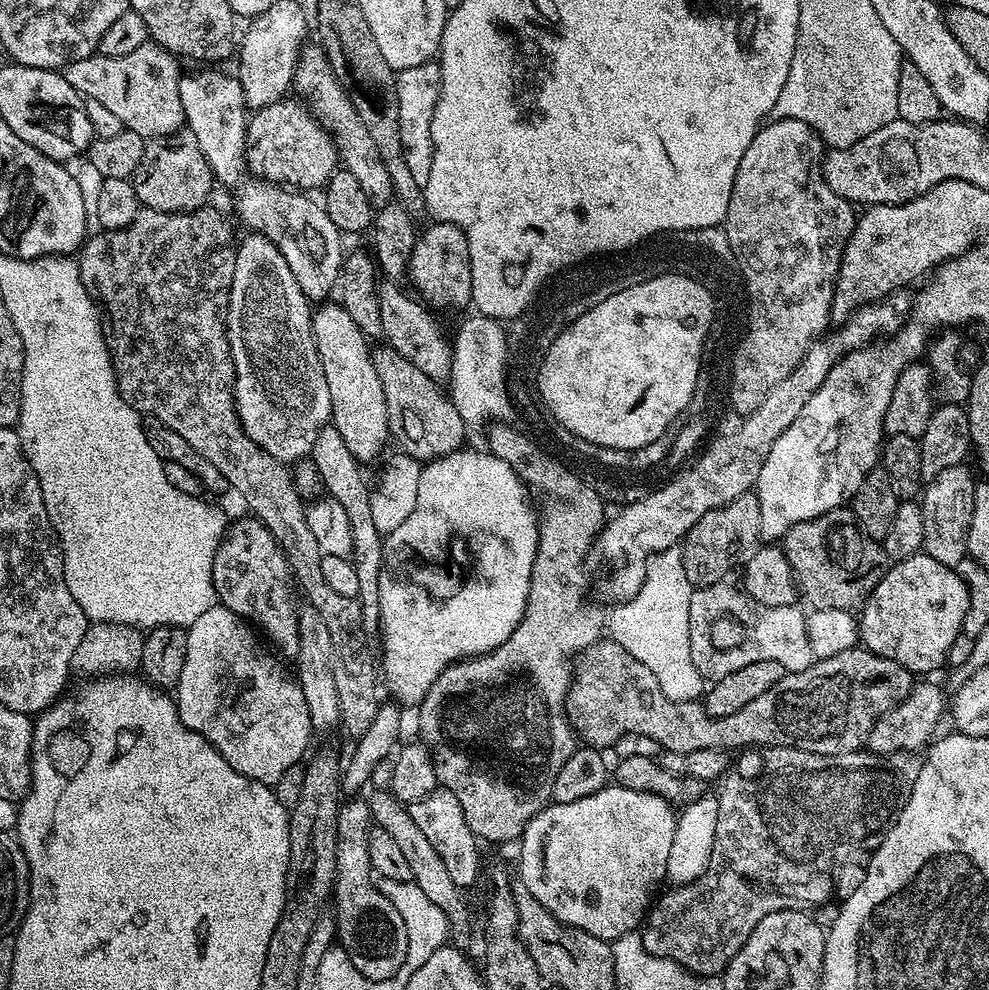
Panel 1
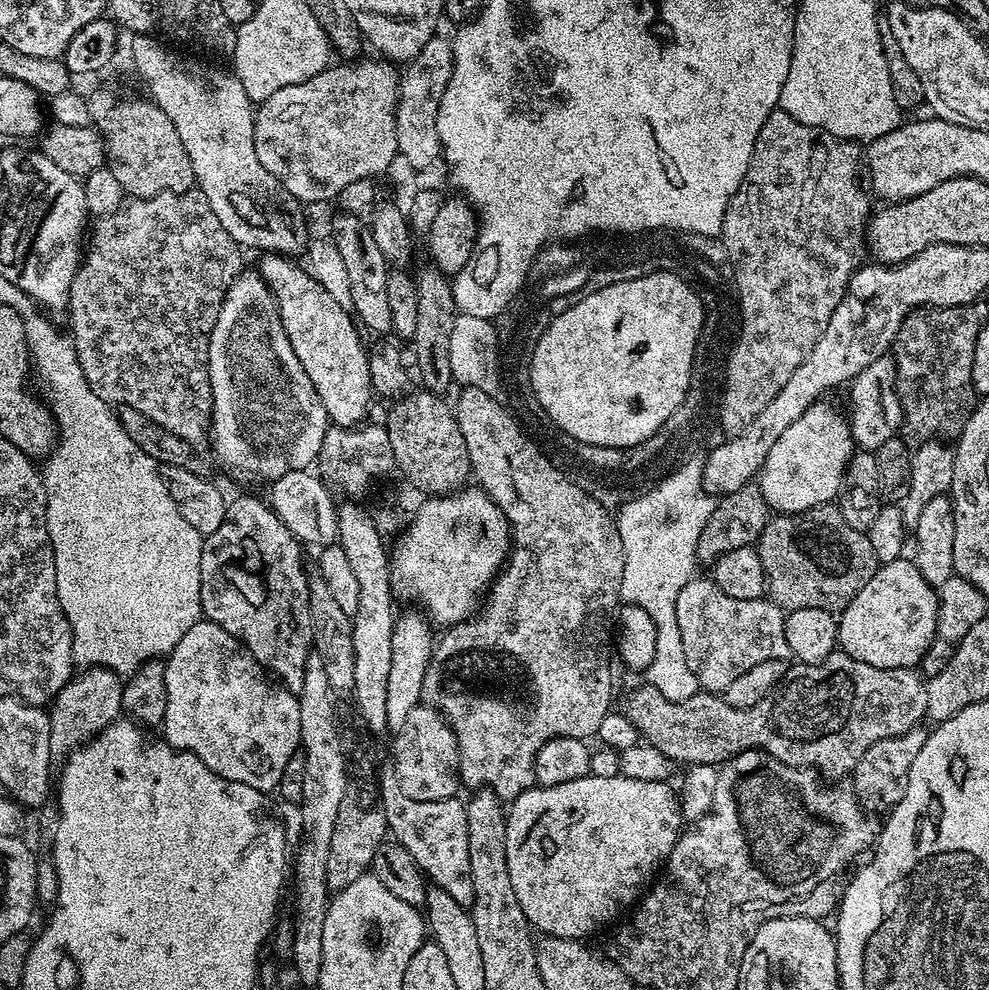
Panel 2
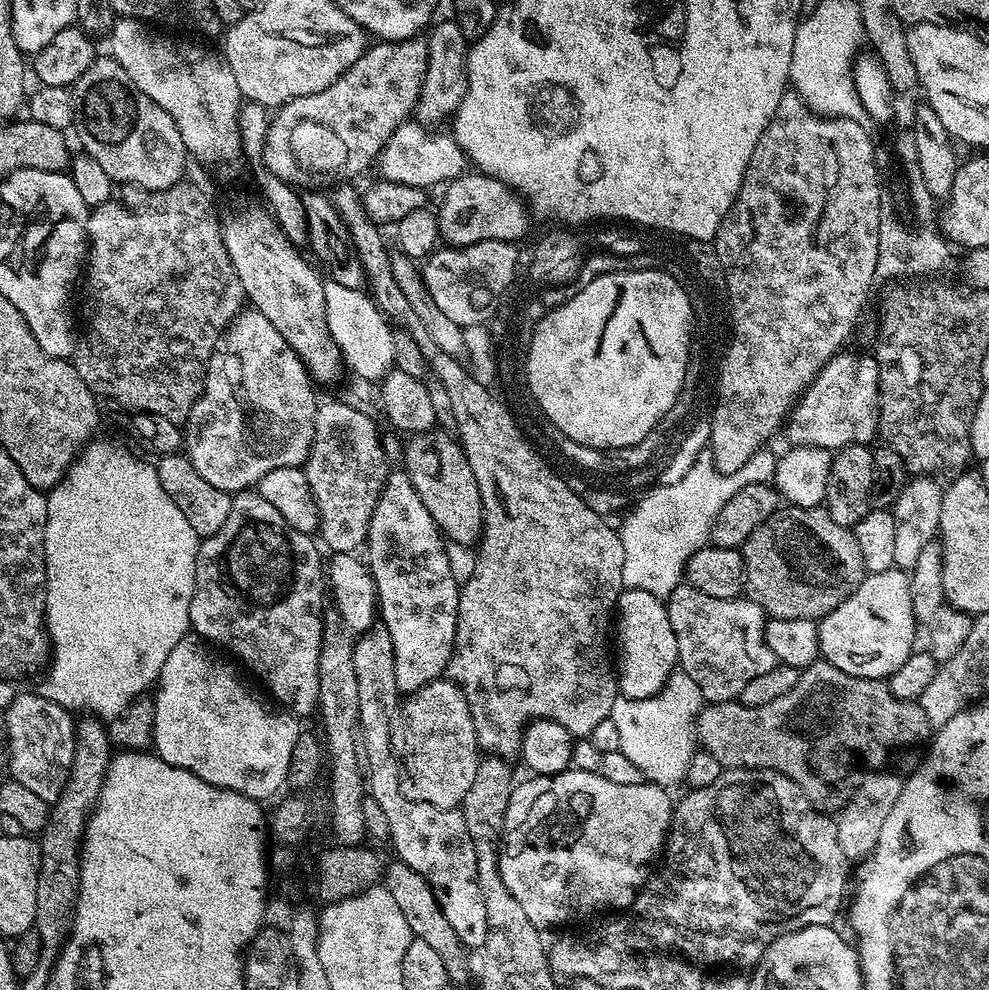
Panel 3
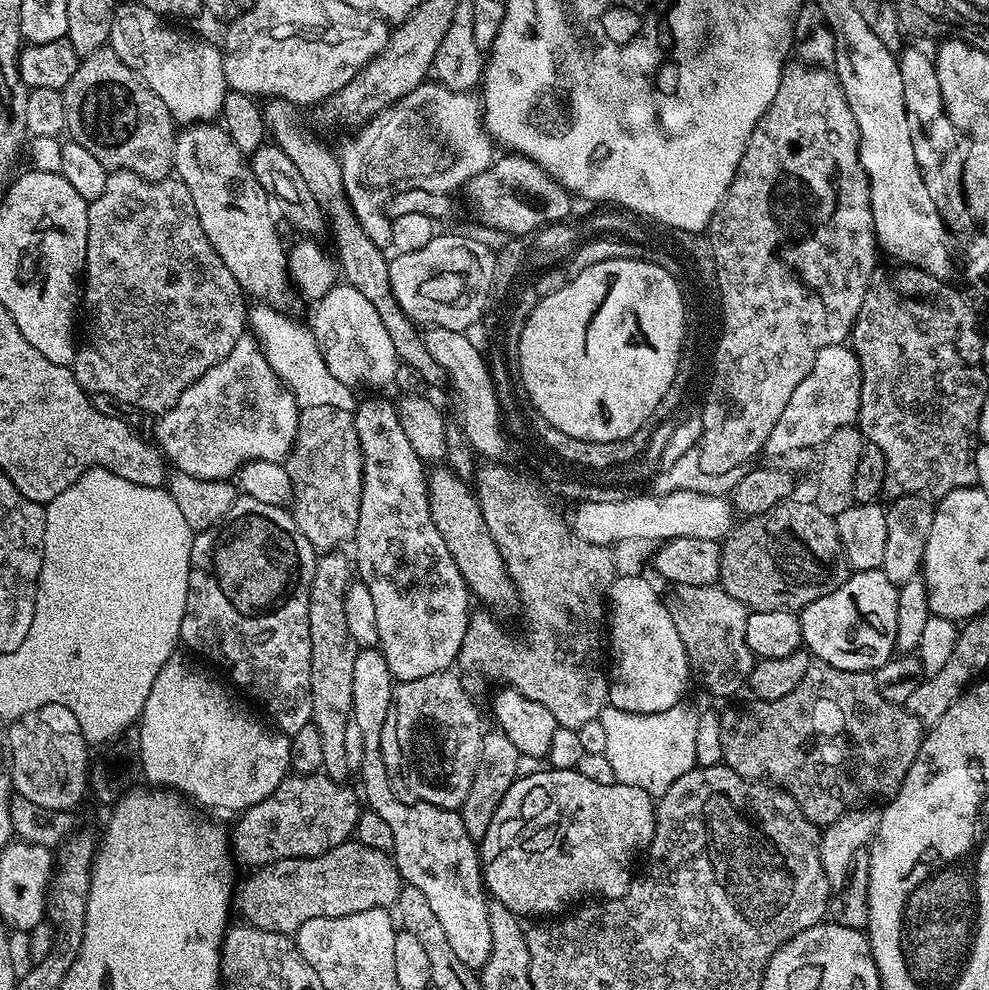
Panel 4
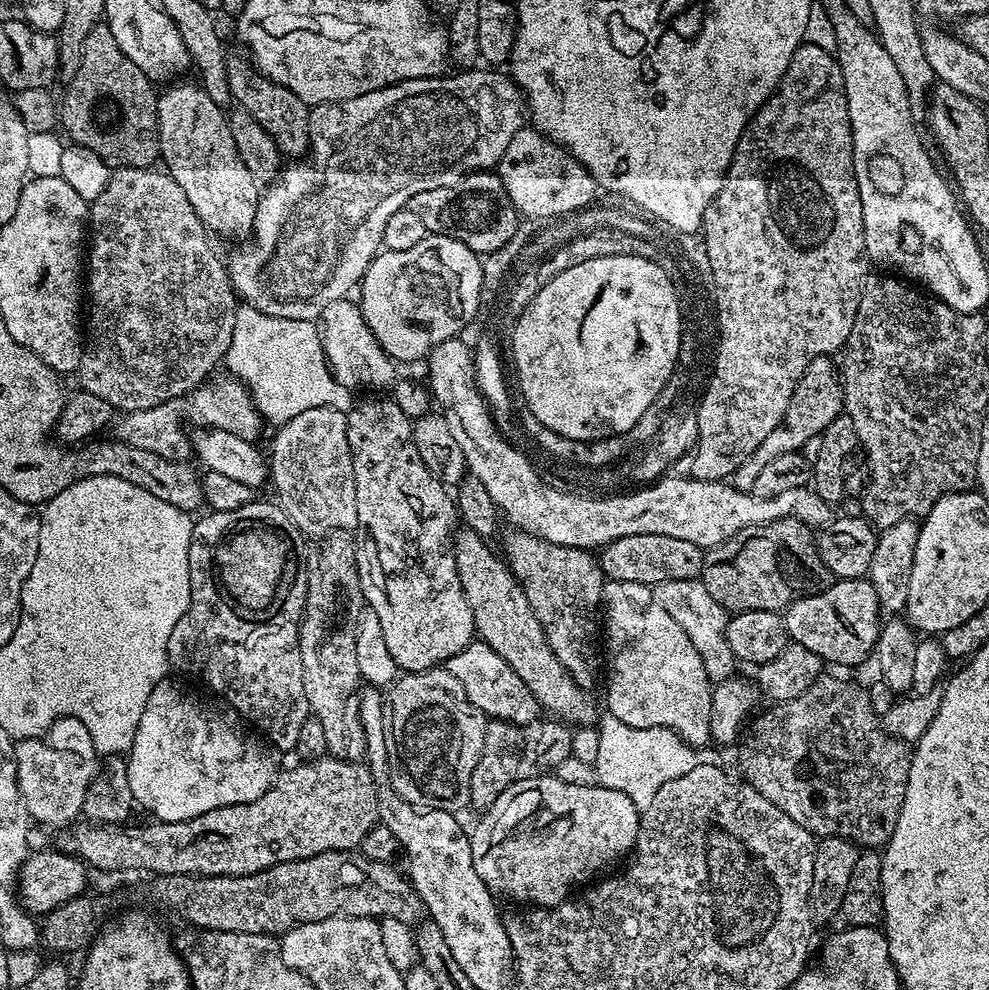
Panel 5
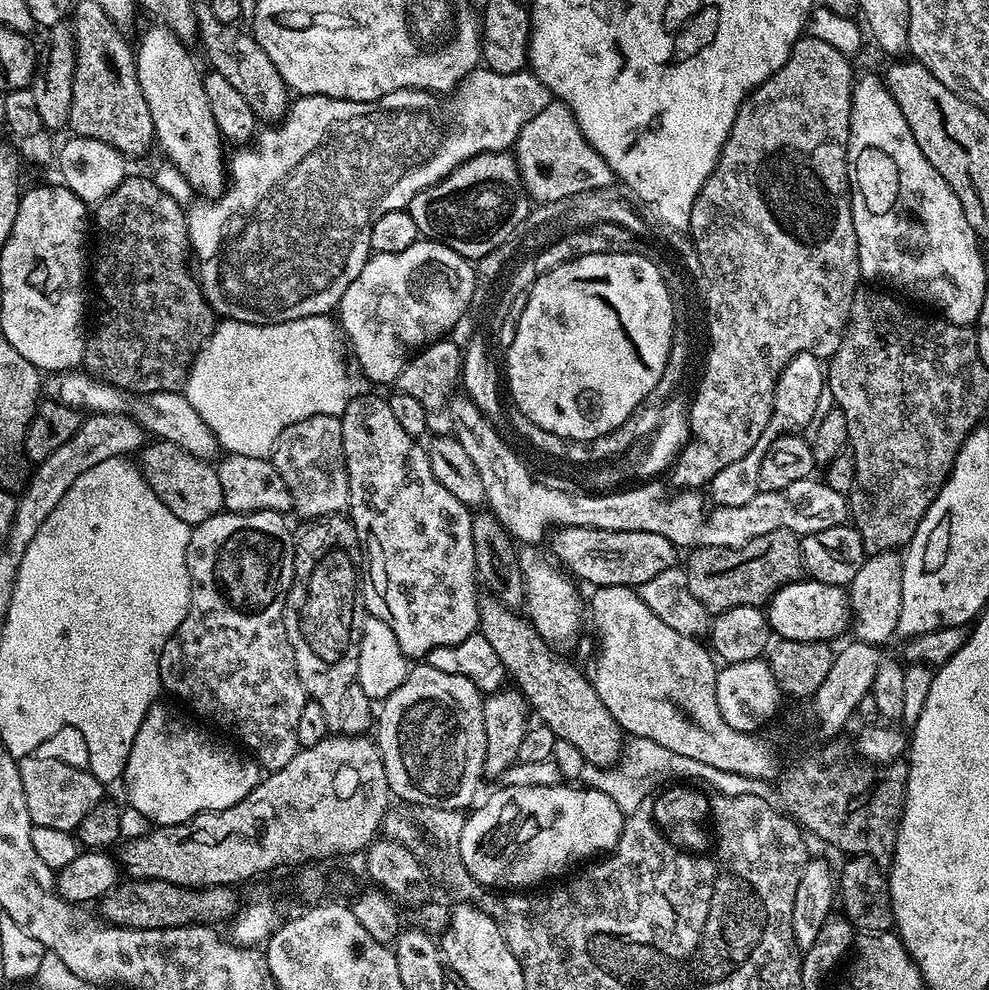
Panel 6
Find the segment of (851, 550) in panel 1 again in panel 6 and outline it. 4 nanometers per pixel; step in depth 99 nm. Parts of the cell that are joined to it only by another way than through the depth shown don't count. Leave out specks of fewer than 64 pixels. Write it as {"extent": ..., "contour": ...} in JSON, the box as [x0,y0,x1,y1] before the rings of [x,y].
{"extent":[686,530,805,614],"contour":[[[774,530],[770,534],[762,534],[746,542],[746,546],[741,548],[697,548],[689,556],[692,557],[689,558],[688,564],[686,563],[686,571],[690,594],[694,594],[694,598],[698,598],[702,606],[706,606],[709,614],[719,614],[743,604],[767,605],[773,594],[782,586],[792,584],[805,575],[800,553],[800,536],[786,530]]]}

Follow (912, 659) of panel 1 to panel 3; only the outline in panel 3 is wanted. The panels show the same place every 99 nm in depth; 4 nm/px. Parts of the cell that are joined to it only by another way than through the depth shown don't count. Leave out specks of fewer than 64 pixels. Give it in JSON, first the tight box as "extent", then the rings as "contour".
{"extent":[819,566,916,678],"contour":[[[895,566],[881,572],[868,572],[845,600],[819,617],[820,656],[838,666],[838,670],[855,676],[887,678],[914,651],[916,631],[909,573]]]}

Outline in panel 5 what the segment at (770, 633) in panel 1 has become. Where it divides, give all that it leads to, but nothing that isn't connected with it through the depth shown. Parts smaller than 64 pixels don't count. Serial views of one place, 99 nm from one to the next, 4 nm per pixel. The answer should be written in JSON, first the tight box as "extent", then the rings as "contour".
{"extent":[651,579,738,685],"contour":[[[699,579],[695,580],[667,580],[651,585],[654,602],[682,626],[682,631],[690,642],[694,642],[694,650],[698,650],[698,658],[702,658],[702,666],[706,666],[706,674],[713,685],[718,685],[723,680],[733,679],[738,661],[730,650],[730,642],[726,642],[726,626],[730,619],[729,613],[721,604],[714,602],[706,590],[706,586]]]}

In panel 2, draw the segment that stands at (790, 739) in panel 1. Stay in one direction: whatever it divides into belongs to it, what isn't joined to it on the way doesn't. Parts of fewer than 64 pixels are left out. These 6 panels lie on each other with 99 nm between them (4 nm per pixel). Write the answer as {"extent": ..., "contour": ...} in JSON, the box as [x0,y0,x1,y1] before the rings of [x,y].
{"extent":[622,650,927,780],"contour":[[[839,650],[831,652],[821,664],[797,663],[795,667],[787,679],[773,688],[771,694],[749,708],[735,708],[725,702],[723,695],[703,690],[685,700],[668,700],[656,688],[643,686],[634,689],[625,698],[622,713],[647,743],[662,750],[662,754],[677,765],[723,766],[735,761],[738,754],[759,750],[797,770],[817,768],[832,780],[839,776],[851,777],[874,742],[906,734],[921,723],[920,719],[923,721],[927,717],[926,683],[913,669],[870,666]]]}

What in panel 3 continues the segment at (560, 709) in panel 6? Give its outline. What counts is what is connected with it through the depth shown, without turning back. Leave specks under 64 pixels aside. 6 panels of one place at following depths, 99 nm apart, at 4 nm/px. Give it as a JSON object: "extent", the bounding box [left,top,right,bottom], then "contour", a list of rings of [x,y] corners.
{"extent":[402,430,484,545],"contour":[[[444,430],[418,432],[409,440],[412,441],[404,448],[402,468],[408,473],[414,490],[418,490],[422,506],[430,510],[430,518],[434,518],[436,527],[449,541],[475,545],[484,530],[484,507],[463,445],[455,435]]]}

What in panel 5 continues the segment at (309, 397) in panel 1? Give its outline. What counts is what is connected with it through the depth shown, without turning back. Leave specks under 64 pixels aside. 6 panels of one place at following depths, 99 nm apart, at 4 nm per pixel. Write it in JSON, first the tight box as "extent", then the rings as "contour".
{"extent":[114,379,258,460],"contour":[[[227,379],[220,380],[217,384],[205,382],[199,388],[193,388],[187,396],[178,396],[175,400],[162,406],[154,406],[150,410],[123,413],[114,424],[115,439],[138,450],[150,450],[150,454],[158,454],[171,460],[187,457],[190,452],[190,436],[187,431],[184,433],[184,420],[196,424],[192,426],[226,430],[230,434],[238,434],[243,440],[255,441],[258,413],[252,393],[241,380]]]}

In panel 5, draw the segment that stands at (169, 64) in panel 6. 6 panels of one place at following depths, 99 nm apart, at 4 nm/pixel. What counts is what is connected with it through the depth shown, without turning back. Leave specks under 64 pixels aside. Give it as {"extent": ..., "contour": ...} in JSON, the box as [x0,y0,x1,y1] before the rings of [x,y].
{"extent":[156,83,262,237],"contour":[[[199,83],[171,84],[167,85],[169,88],[165,92],[161,91],[156,97],[160,135],[159,159],[162,164],[164,160],[163,167],[168,175],[174,178],[174,182],[178,182],[182,190],[186,190],[186,198],[190,198],[190,206],[194,206],[194,214],[198,214],[209,233],[247,237],[254,226],[256,201],[260,199],[262,192],[259,187],[256,189],[257,177],[244,165],[238,154],[225,109],[216,105]]]}

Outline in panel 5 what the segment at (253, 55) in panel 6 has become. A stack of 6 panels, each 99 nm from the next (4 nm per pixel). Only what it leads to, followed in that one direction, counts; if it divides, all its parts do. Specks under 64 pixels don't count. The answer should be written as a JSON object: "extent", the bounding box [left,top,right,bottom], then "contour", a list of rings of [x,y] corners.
{"extent":[225,55,310,157],"contour":[[[229,55],[225,64],[231,99],[239,107],[244,108],[247,114],[250,114],[254,121],[266,130],[267,134],[270,134],[285,157],[307,157],[310,151],[308,143],[309,105],[305,104],[302,98],[298,98],[298,94],[294,94],[286,86],[260,75],[260,71],[247,55]]]}

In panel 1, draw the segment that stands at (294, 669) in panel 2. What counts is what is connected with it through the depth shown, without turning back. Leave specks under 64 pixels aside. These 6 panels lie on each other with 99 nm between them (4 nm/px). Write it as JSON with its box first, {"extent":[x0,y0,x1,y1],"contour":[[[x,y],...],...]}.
{"extent":[212,519,298,658],"contour":[[[247,519],[236,520],[233,524],[231,521],[227,525],[224,538],[216,551],[214,570],[212,571],[212,582],[216,587],[216,599],[223,607],[229,608],[231,612],[237,612],[238,615],[244,617],[245,621],[257,620],[261,628],[259,628],[259,631],[265,637],[268,635],[288,655],[288,658],[295,657],[298,650],[298,626],[296,625],[298,612],[295,607],[292,609],[292,604],[288,601],[293,592],[288,577],[290,572],[288,562],[284,558],[284,551],[270,534],[268,527],[261,520]]]}

